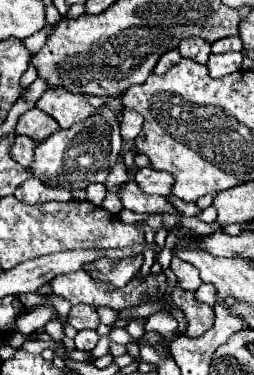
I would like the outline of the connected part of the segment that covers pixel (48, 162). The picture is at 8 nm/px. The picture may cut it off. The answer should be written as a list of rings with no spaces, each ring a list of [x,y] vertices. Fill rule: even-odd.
[[[106,96],[104,106],[96,110],[94,116],[88,116],[80,120],[78,124],[72,124],[68,130],[58,130],[50,134],[44,142],[38,144],[32,172],[42,178],[48,176],[46,186],[60,186],[68,190],[84,190],[92,182],[106,182],[112,166],[116,164],[116,158],[122,150],[122,136],[118,128],[116,114],[122,114],[122,96]]]

